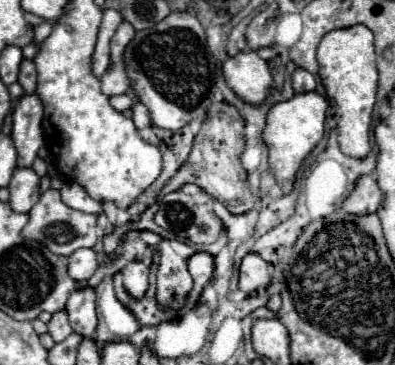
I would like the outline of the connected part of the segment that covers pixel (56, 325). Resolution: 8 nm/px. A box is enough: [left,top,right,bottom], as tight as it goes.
[48,311,72,343]

